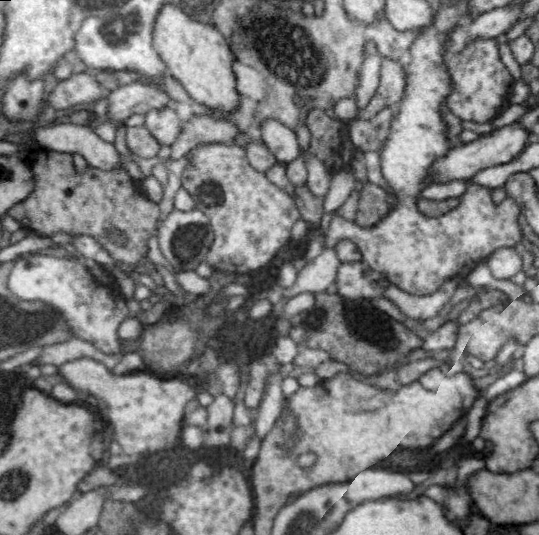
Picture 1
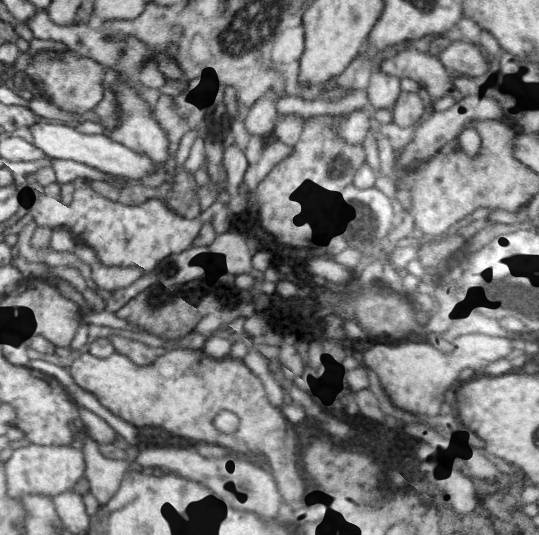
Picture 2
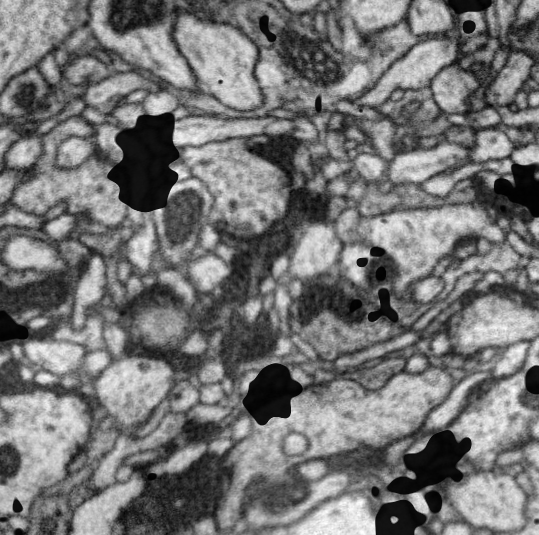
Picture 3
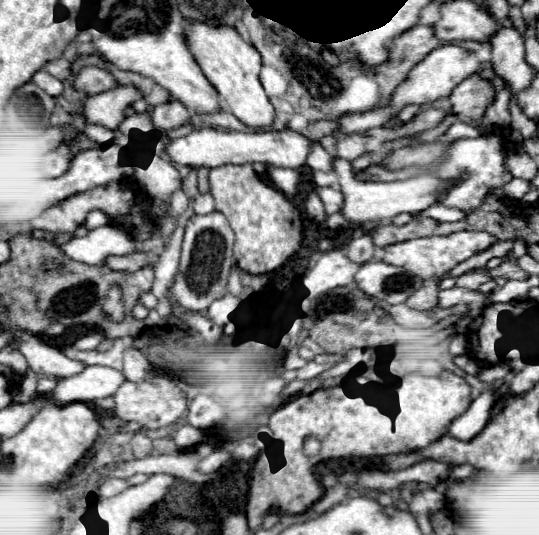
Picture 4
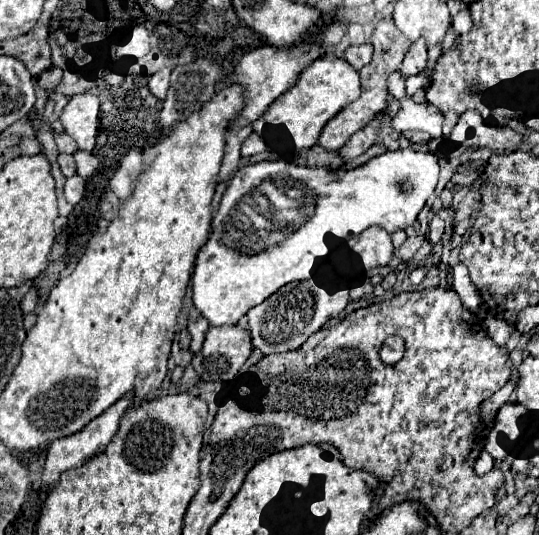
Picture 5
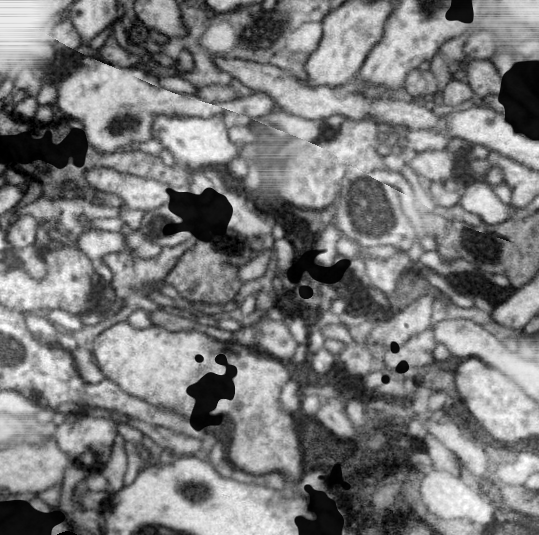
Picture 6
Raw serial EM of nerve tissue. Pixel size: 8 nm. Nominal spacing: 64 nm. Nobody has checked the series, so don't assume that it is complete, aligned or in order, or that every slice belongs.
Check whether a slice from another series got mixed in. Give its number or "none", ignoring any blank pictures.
5

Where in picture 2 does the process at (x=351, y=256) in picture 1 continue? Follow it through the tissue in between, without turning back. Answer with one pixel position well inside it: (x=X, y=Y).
(x=206, y=236)

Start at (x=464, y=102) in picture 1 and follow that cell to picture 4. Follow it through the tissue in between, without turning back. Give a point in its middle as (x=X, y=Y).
(x=472, y=98)

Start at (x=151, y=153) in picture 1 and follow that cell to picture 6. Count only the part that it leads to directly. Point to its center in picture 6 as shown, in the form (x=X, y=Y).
(x=456, y=92)

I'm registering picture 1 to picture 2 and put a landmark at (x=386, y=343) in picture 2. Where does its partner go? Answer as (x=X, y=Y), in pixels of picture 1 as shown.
(x=168, y=377)

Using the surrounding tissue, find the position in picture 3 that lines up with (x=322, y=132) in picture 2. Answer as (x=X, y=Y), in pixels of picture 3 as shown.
(x=225, y=134)

